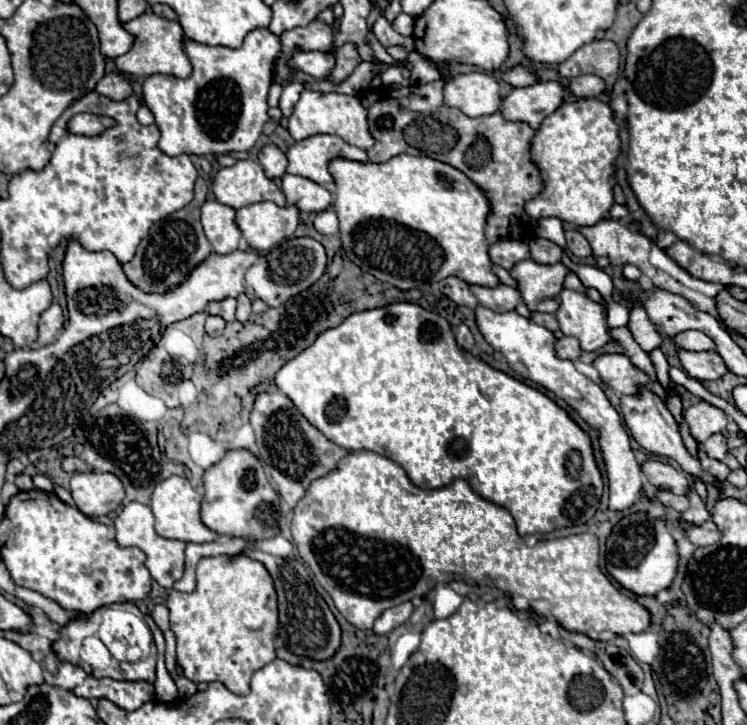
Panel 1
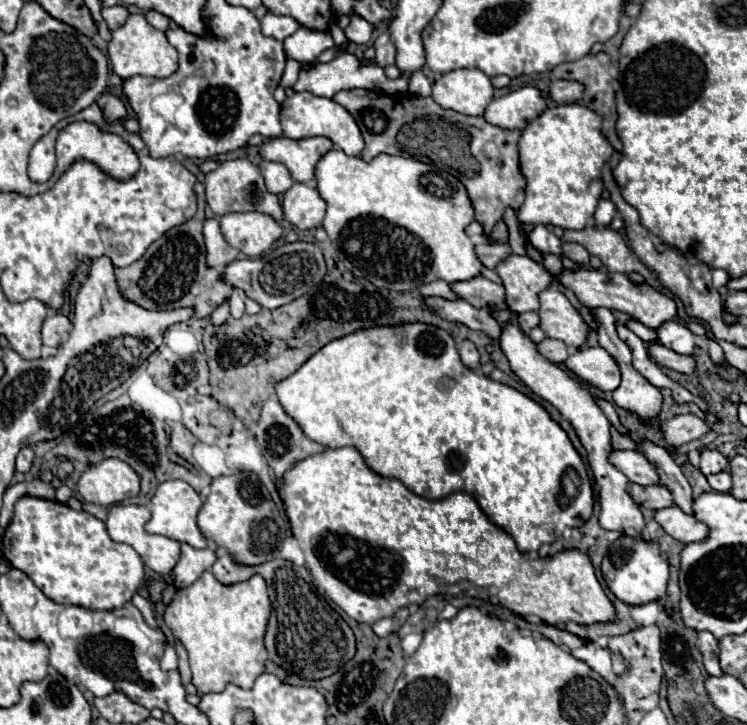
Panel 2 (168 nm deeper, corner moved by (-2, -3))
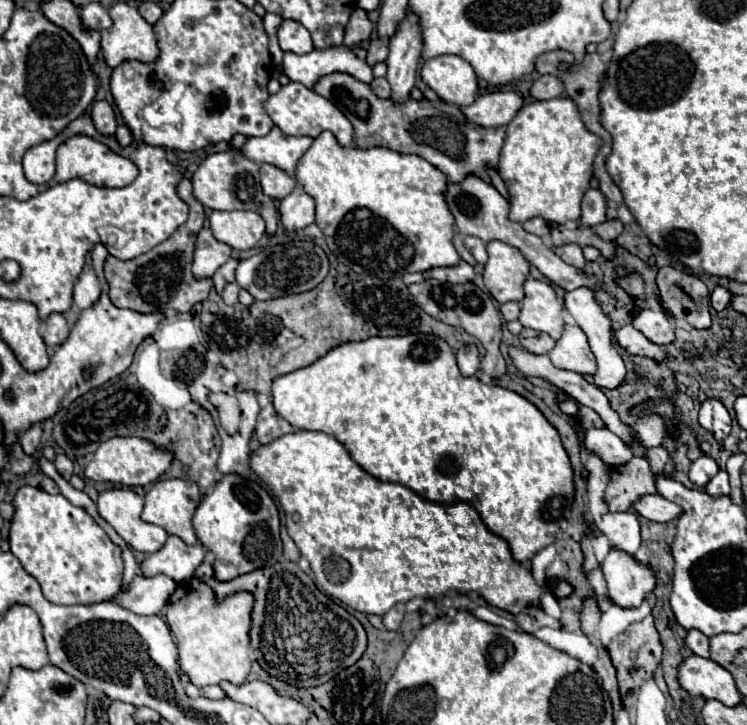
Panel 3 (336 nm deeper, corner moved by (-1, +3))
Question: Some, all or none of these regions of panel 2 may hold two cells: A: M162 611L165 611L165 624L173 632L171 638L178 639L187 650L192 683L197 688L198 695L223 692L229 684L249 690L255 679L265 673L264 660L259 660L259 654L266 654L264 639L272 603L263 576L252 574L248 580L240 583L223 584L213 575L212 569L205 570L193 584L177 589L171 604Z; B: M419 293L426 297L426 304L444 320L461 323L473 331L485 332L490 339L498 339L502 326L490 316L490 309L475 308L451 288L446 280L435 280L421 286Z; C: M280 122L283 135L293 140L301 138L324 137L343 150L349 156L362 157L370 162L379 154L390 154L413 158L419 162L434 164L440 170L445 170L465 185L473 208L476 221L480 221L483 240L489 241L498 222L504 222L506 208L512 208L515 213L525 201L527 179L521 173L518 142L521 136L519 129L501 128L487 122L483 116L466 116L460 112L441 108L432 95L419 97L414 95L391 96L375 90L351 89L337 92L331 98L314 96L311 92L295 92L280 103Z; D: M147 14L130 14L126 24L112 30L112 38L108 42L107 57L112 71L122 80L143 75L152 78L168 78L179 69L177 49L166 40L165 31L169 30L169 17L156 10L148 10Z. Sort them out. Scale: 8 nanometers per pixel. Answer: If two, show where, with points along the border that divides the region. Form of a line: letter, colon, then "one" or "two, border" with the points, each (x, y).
A: one
B: two, border (426, 297), (438, 296), (450, 300), (459, 299)
C: two, border (332, 99), (343, 106), (356, 121), (364, 142), (364, 148), (361, 152), (362, 156)
D: two, border (144, 15), (154, 27), (164, 32)

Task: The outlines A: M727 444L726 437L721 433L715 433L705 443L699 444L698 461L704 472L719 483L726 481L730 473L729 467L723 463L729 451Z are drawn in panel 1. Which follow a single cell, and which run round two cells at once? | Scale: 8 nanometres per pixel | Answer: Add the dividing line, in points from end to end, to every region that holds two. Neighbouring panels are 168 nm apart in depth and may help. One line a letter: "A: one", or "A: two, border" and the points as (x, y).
A: two, border (702, 444), (703, 450), (711, 458), (722, 462)

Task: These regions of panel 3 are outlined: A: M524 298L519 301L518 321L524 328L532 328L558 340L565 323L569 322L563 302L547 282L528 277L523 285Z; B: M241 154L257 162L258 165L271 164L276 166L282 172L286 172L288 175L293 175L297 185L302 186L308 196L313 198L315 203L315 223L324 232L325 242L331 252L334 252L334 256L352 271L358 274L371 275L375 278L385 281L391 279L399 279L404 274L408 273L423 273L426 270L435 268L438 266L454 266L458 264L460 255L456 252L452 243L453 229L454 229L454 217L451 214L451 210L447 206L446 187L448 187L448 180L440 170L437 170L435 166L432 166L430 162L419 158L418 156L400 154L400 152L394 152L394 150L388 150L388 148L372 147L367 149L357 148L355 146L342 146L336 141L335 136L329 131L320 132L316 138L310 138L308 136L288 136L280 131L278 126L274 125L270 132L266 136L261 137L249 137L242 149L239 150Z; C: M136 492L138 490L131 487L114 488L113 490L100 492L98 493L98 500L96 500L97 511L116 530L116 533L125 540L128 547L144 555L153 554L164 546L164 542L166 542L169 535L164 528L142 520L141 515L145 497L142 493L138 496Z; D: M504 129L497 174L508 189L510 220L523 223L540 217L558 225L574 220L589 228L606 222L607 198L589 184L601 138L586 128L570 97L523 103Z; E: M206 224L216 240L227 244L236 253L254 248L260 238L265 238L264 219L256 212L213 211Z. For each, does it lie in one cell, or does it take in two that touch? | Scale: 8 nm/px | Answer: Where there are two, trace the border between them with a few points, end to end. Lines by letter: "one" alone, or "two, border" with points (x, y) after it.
A: one
B: two, border (313, 138), (310, 145), (299, 158), (293, 175)
C: one
D: two, border (590, 188), (581, 198), (578, 222)
E: one

